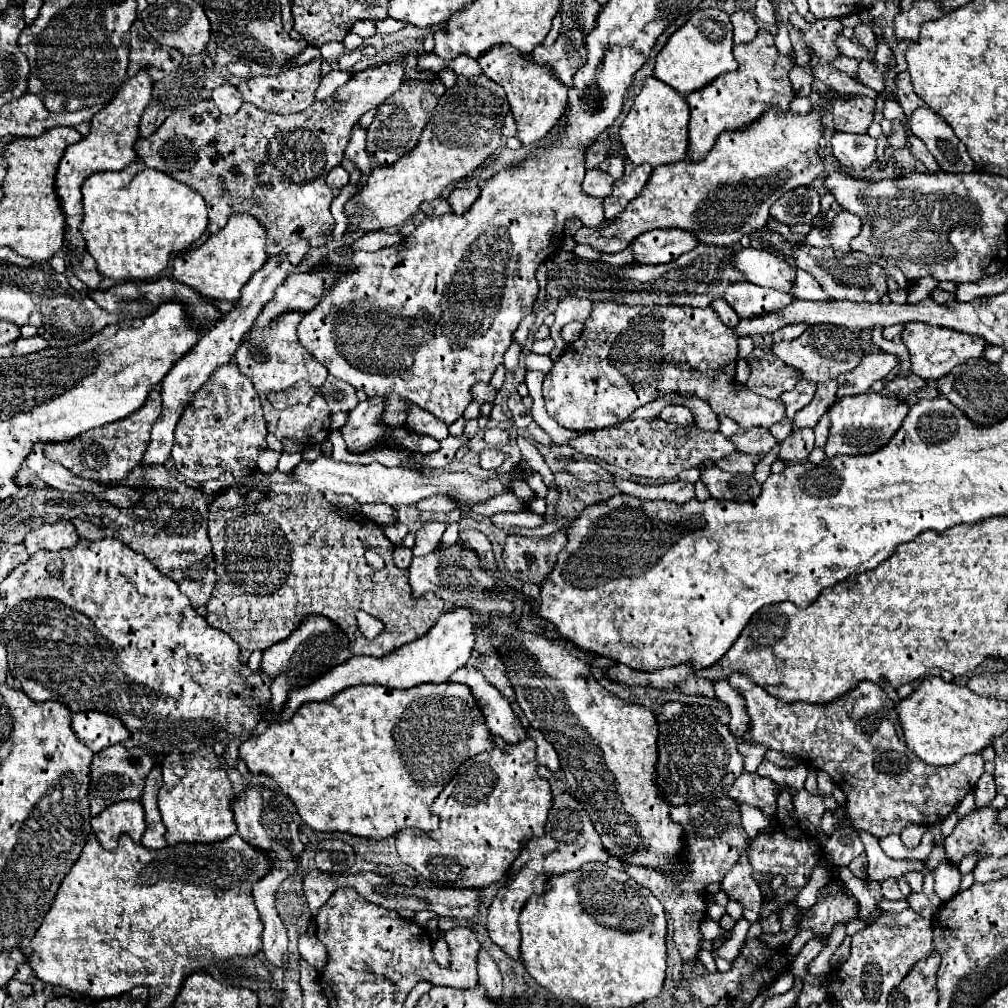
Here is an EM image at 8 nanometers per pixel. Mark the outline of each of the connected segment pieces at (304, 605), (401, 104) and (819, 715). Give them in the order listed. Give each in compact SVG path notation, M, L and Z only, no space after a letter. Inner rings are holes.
M297 481L287 482L282 486L282 490L273 489L270 495L264 495L258 503L248 503L244 495L234 487L224 491L210 503L208 535L216 559L218 583L212 599L206 603L206 621L216 629L226 631L240 645L244 663L248 661L252 651L264 651L274 643L286 639L310 613L320 613L340 625L340 629L350 639L350 651L354 651L354 655L372 657L384 657L394 649L420 639L436 625L438 617L444 613L444 601L436 595L424 595L420 601L412 597L408 569L398 569L394 565L394 545L376 523L372 523L360 511L346 511L330 505L322 497L322 493ZM368 549L374 549L386 561L386 567L382 571L372 571L368 567L364 559L364 553ZM358 609L364 609L384 623L386 629L376 639L366 639L358 631L354 617Z
M408 51L408 53L400 53L396 57L390 57L390 61L404 63L404 79L402 79L402 85L398 87L398 91L376 107L378 109L376 117L370 123L370 127L366 129L366 133L368 133L366 151L370 157L374 157L374 161L378 165L392 165L406 151L416 147L420 133L430 119L432 109L436 107L438 99L446 91L444 83L436 77L434 71L420 71L418 69L418 59L420 59L418 51Z
M732 673L726 681L730 683L732 689L736 689L744 697L744 703L746 703L750 729L744 735L744 743L760 743L768 749L796 755L796 759L802 765L818 771L826 771L836 783L836 787L840 787L846 793L846 811L848 811L848 817L852 819L852 825L858 829L870 831L878 839L892 833L900 833L910 823L928 827L946 819L952 807L970 789L976 787L976 781L984 773L984 759L978 753L966 755L954 765L940 765L940 767L926 765L918 757L914 757L900 735L898 721L894 719L896 715L894 715L892 701L877 684L871 681L860 681L850 693L824 705L782 703L770 697L762 687L758 687L748 675L742 675L742 673ZM772 731L780 731L780 737L774 737Z

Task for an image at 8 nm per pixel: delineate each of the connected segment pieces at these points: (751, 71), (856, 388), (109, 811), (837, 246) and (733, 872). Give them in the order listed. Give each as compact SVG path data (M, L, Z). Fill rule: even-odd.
M760 31L756 35L756 39L752 43L744 43L744 45L734 45L734 59L738 61L738 69L726 75L718 75L718 79L714 79L714 83L708 83L706 87L692 91L690 95L686 95L686 101L690 105L690 141L688 141L688 159L690 161L700 161L704 155L708 155L708 151L712 149L716 137L722 131L740 131L744 127L748 127L750 123L754 123L756 119L760 119L766 111L774 109L780 113L788 111L788 103L794 99L794 89L792 83L788 79L788 73L792 69L792 59L790 55L780 55L774 47L774 37L768 31Z
M872 353L864 355L860 365L854 371L838 375L838 399L850 395L862 395L870 391L870 385L886 377L892 367L896 367L896 355L890 353Z
M140 801L114 803L92 819L92 831L96 833L104 849L116 849L118 837L122 833L128 833L138 843L140 837L144 835L144 829L146 821Z
M840 211L828 229L812 229L804 243L814 245L814 247L830 247L834 249L840 257L846 257L850 253L850 241L860 233L860 217L852 215L850 211Z
M744 851L736 867L730 869L726 879L722 881L722 889L730 895L730 899L738 899L744 905L744 919L748 919L750 923L760 919L762 893L758 889L758 883L754 881L754 869L748 861L748 851Z

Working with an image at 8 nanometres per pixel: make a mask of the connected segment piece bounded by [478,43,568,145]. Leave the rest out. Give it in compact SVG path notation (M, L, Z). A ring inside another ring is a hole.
M504 43L498 47L488 49L482 53L478 59L478 65L482 67L484 75L496 81L506 89L506 97L512 109L512 115L518 125L518 139L524 145L530 145L538 139L542 139L560 119L560 115L566 109L566 99L568 99L568 87L558 81L550 65L538 65L534 59L522 55L516 47Z

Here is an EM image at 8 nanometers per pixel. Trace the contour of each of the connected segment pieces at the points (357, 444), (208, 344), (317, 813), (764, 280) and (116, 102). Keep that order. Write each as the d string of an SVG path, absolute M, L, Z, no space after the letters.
M370 397L350 411L350 419L340 429L340 433L344 435L344 441L352 453L362 455L364 451L380 443L382 437L390 435L390 427L382 423L384 411L386 411L384 397Z
M298 239L296 243L292 243L290 247L286 247L282 253L270 257L266 261L266 265L256 271L252 277L250 277L250 283L246 283L246 287L242 289L242 297L238 299L236 307L222 319L218 321L196 345L194 349L182 357L166 375L166 379L162 381L162 413L158 417L158 421L154 423L152 427L152 441L150 441L150 447L146 451L146 457L142 459L142 463L164 463L168 457L170 457L170 451L172 451L172 445L174 445L174 429L178 425L178 419L182 417L184 409L188 407L188 403L194 399L198 387L202 387L202 383L206 383L206 379L210 377L210 373L220 367L220 365L226 365L232 355L236 353L244 333L252 327L254 319L260 315L262 307L274 297L274 291L278 285L284 283L284 279L296 269L296 265L300 263L300 259L308 253L310 249L310 243L304 241L304 239Z
M424 683L414 689L358 685L326 701L306 703L288 721L268 725L260 737L240 745L240 759L252 773L272 775L312 829L386 839L406 827L438 829L440 819L430 811L436 795L450 783L464 759L492 749L492 733L468 685Z
M740 247L734 255L730 255L728 261L734 269L744 273L746 281L760 287L790 291L796 277L794 267L790 267L778 255L754 247Z
M146 69L138 71L134 77L130 77L128 83L122 85L122 91L118 91L118 95L92 117L92 127L90 127L88 137L84 137L80 143L70 145L60 161L60 167L56 173L56 191L58 191L60 203L62 203L62 209L66 215L66 241L72 251L78 251L78 257L84 251L84 239L78 231L80 221L82 221L80 187L82 187L84 179L96 171L122 171L128 163L136 161L138 155L136 155L134 145L140 139L138 123L140 123L144 109L148 107L148 103L152 99L152 89L154 89L154 81Z

